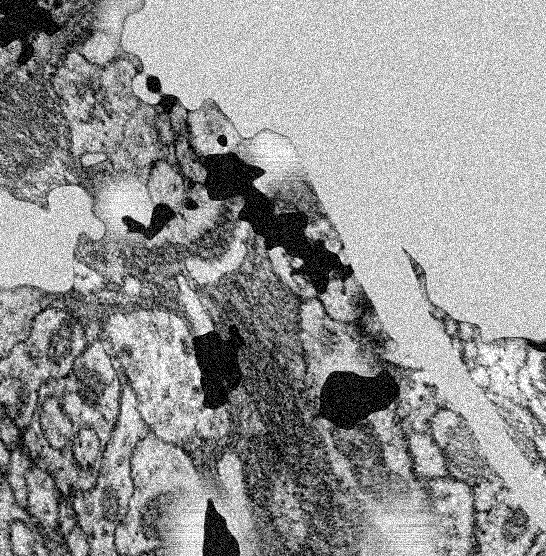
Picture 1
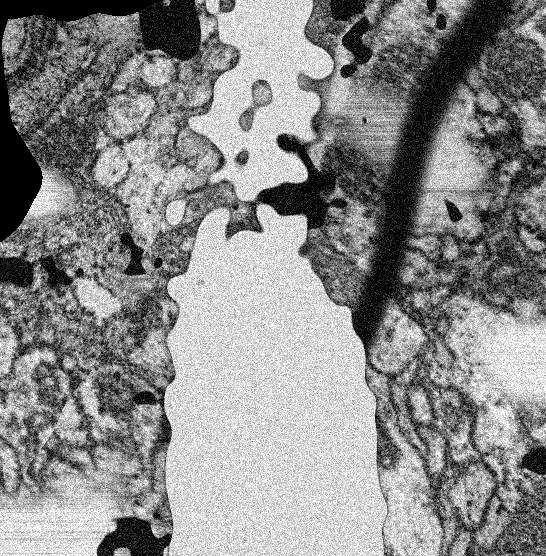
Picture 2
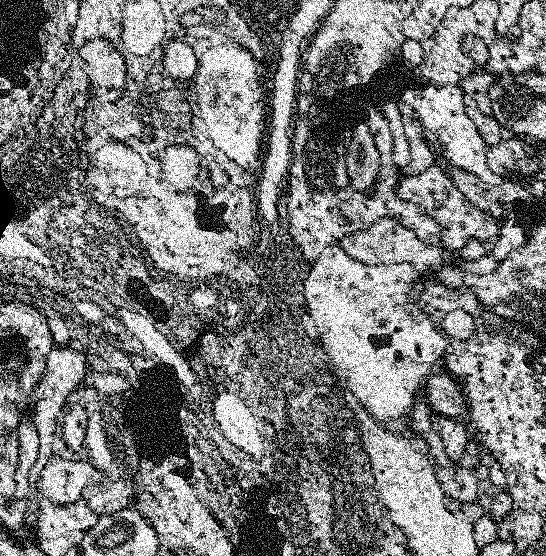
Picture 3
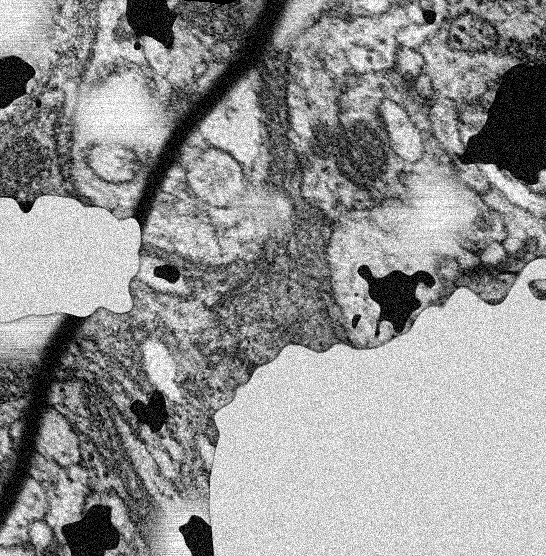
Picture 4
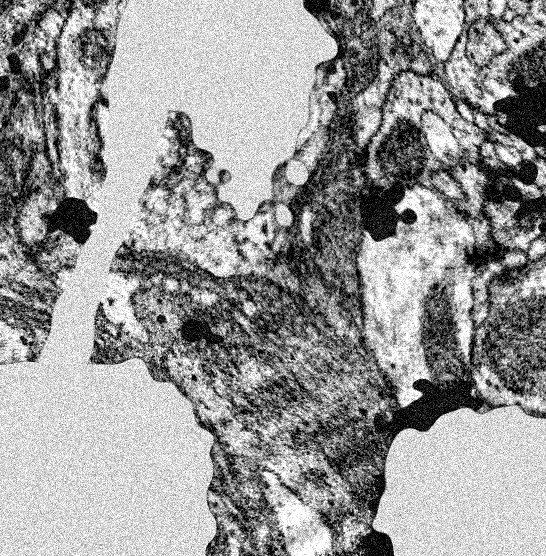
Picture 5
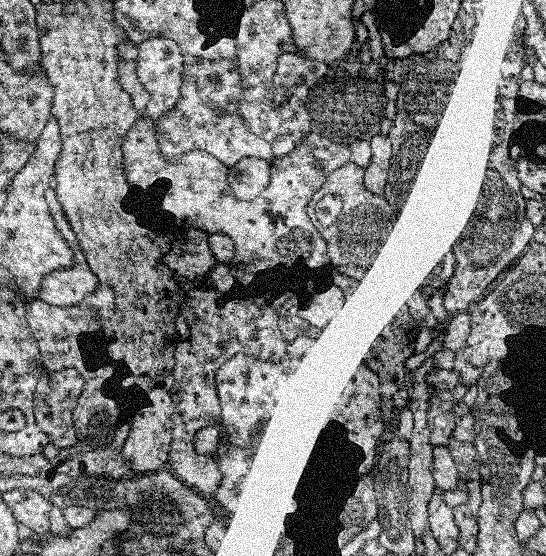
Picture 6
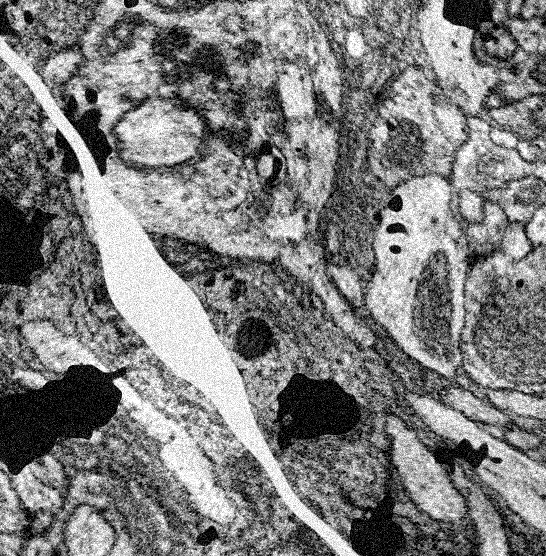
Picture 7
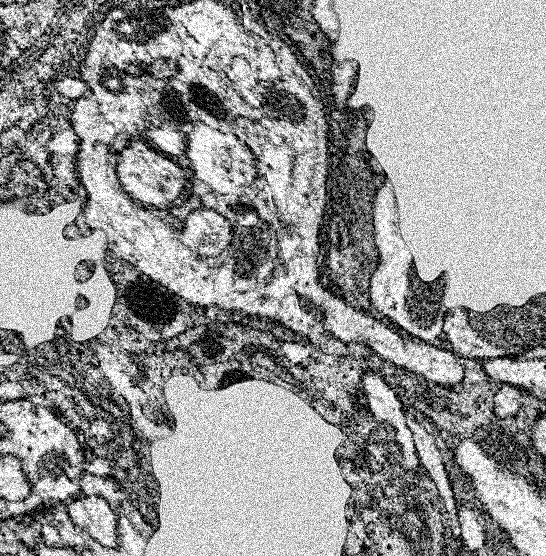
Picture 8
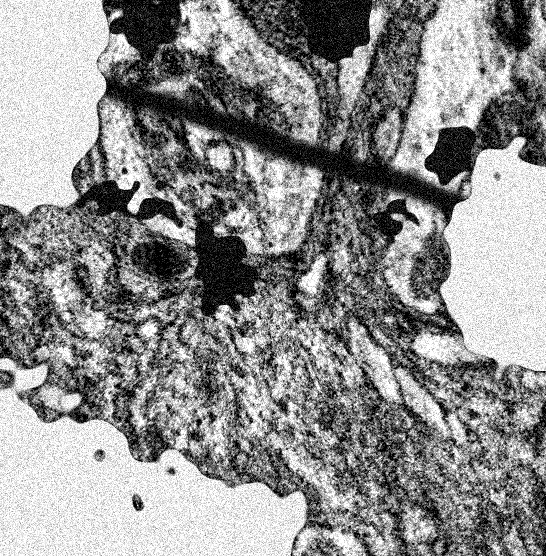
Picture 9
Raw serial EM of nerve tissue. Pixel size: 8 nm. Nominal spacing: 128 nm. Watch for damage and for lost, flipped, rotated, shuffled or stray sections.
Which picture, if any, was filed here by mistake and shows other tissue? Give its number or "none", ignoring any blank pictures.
6

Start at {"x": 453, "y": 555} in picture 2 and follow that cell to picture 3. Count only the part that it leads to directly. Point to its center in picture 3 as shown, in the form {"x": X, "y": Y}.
{"x": 485, "y": 531}

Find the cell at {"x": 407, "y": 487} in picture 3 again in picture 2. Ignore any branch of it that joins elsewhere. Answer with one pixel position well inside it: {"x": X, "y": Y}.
{"x": 395, "y": 475}

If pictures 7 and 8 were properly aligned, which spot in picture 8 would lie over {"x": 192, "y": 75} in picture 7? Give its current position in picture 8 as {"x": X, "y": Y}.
{"x": 159, "y": 116}

